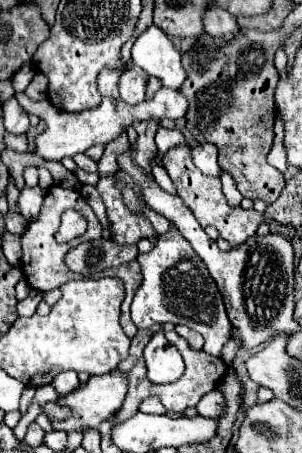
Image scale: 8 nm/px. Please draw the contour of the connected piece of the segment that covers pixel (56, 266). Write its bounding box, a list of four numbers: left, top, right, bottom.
[21,185,101,293]

